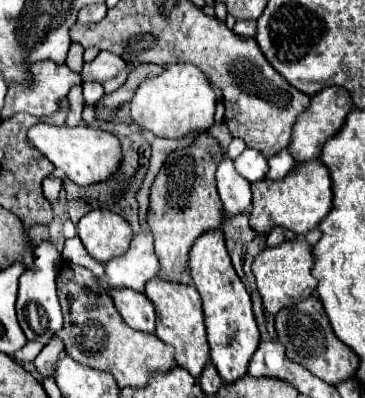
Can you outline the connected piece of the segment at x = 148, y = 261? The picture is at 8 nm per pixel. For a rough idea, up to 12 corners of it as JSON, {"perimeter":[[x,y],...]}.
{"perimeter":[[140,221],[130,249],[104,263],[108,289],[144,293],[160,263]]}

